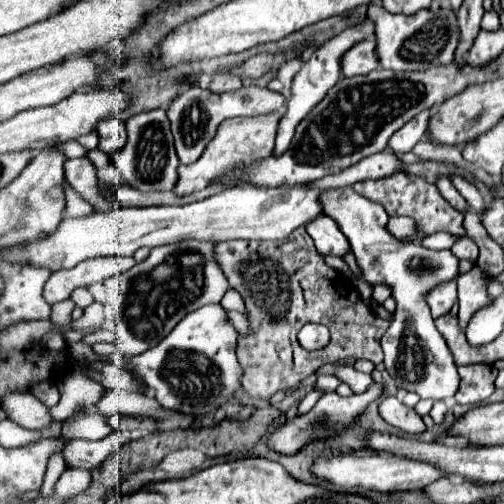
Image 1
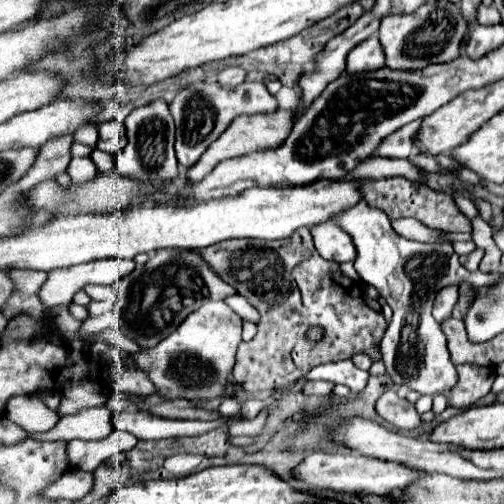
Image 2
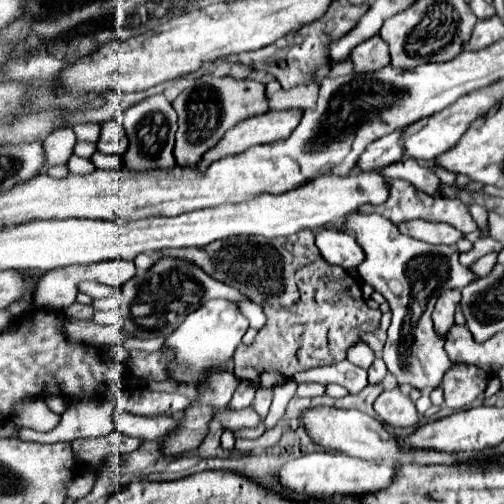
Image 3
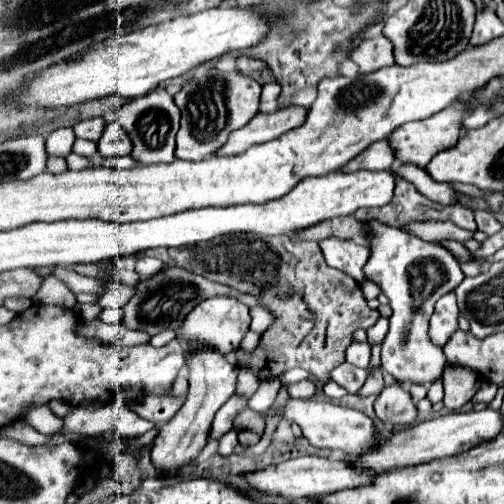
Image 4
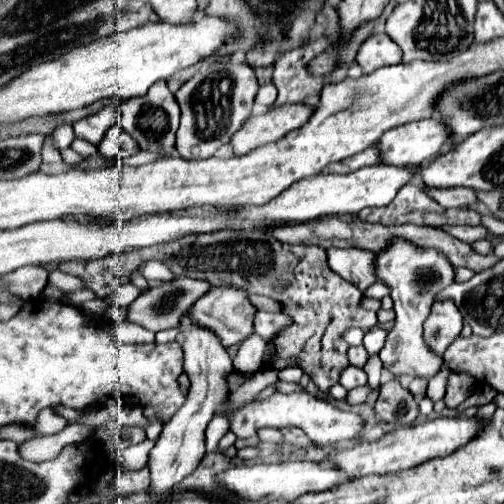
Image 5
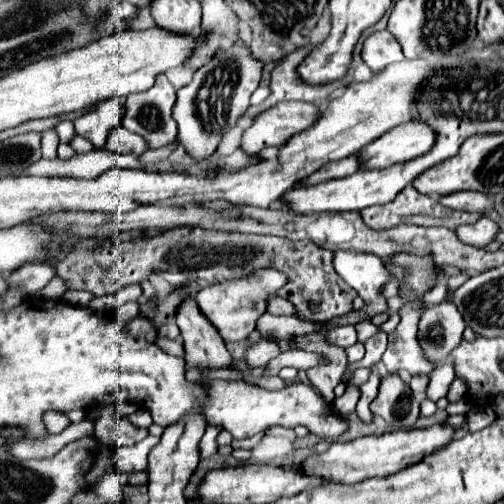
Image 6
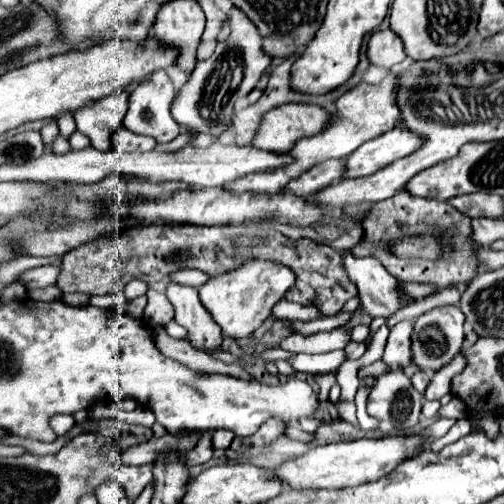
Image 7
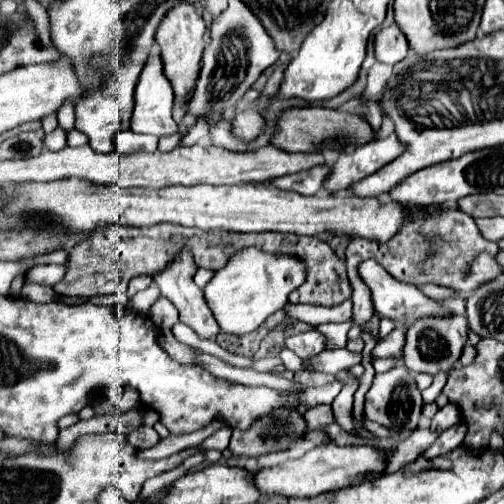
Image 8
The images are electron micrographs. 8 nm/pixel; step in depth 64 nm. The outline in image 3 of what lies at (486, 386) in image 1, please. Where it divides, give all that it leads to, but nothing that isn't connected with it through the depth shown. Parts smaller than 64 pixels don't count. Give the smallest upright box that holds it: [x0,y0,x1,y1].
[444,364,490,410]

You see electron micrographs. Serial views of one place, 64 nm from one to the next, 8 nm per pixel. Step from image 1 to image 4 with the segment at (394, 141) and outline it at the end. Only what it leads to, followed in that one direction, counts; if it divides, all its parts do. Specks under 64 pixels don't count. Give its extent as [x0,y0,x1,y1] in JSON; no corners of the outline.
[342,138,396,172]

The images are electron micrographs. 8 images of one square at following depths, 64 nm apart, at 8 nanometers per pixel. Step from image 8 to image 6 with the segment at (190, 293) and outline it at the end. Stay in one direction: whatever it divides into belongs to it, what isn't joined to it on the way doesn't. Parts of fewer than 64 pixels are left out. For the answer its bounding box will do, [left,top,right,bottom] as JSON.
[176,298,232,370]

